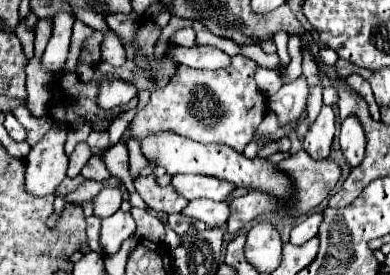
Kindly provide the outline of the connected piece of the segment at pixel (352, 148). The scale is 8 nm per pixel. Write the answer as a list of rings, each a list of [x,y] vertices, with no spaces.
[[[349,114],[341,122],[341,136],[339,136],[343,154],[351,166],[357,166],[365,154],[365,130],[361,120],[355,114]]]

